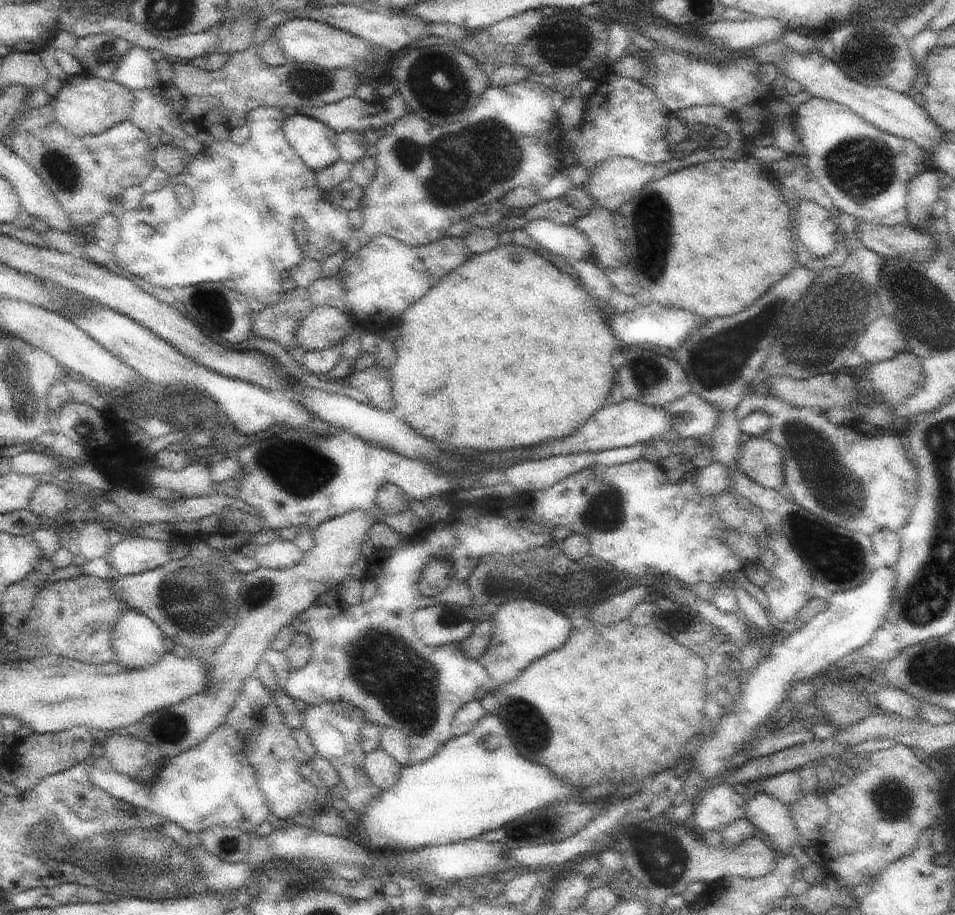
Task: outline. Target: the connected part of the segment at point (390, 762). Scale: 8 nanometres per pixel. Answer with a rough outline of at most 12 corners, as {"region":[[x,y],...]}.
{"region":[[381,746],[365,758],[368,778],[392,788],[401,766]]}

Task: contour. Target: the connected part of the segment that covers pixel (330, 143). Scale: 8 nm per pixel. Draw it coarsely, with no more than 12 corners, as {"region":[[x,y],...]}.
{"region":[[297,113],[284,134],[316,173],[340,159],[337,132]]}

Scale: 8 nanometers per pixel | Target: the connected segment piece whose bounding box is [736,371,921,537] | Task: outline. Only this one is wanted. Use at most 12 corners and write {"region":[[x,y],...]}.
{"region":[[754,377],[736,409],[770,413],[784,489],[869,537],[900,535],[919,468],[901,434],[790,406]]}

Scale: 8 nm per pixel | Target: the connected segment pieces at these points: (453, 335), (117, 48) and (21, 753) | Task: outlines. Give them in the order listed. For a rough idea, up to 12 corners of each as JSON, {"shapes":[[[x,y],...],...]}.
{"shapes":[[[512,243],[401,316],[393,397],[444,451],[564,438],[619,338]],[[114,33],[77,39],[92,76],[114,80],[131,44]],[[91,729],[32,733],[3,753],[18,790],[91,755]]]}

